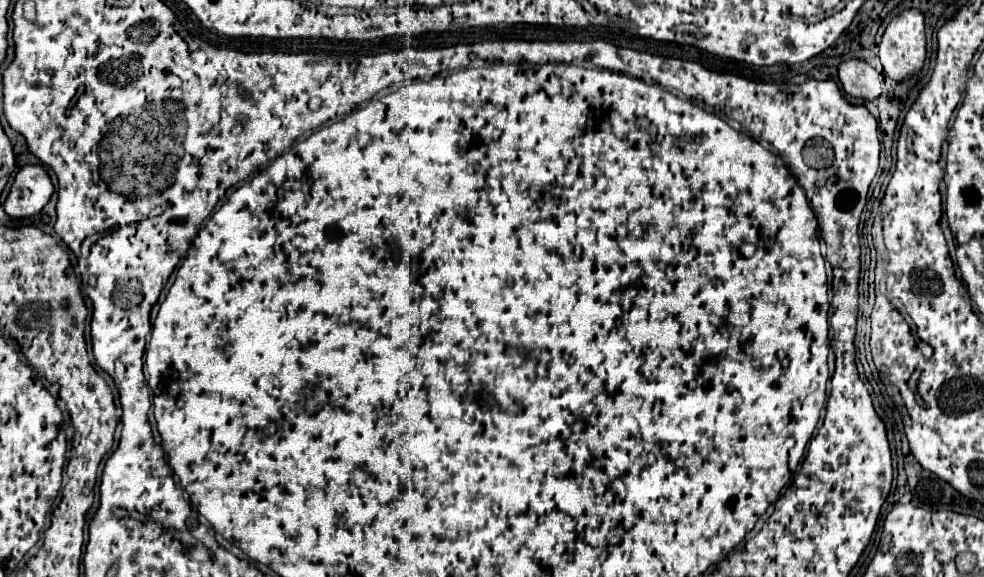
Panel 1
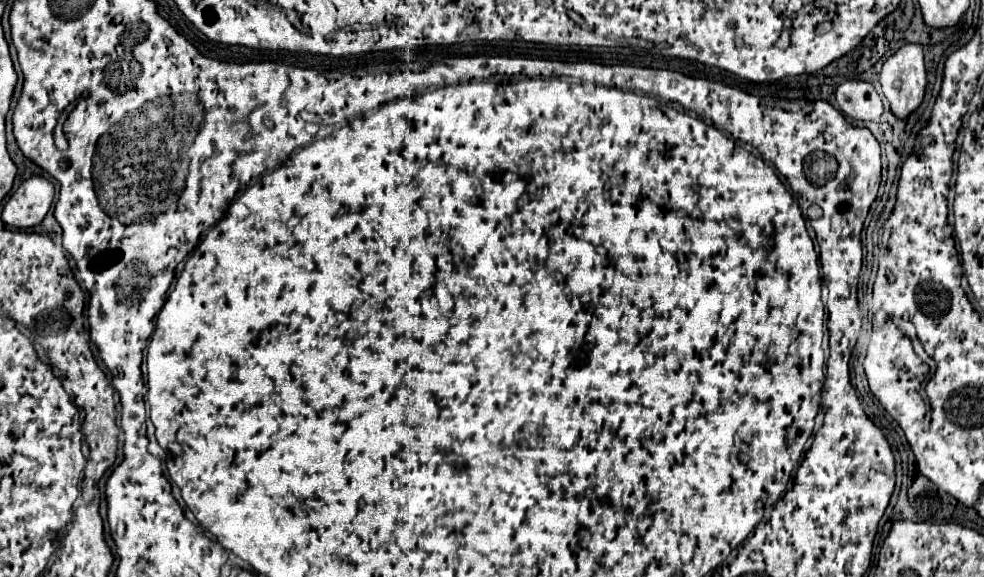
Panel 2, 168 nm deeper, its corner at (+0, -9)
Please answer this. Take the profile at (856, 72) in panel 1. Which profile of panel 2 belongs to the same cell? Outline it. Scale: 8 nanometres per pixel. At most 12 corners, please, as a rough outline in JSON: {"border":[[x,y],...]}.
{"border":[[849,79],[835,91],[839,109],[857,121],[877,121],[879,93]]}

